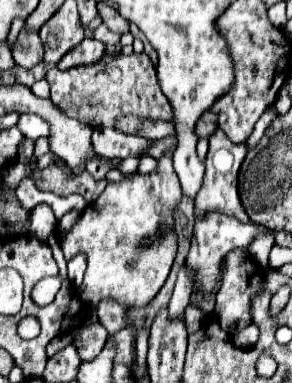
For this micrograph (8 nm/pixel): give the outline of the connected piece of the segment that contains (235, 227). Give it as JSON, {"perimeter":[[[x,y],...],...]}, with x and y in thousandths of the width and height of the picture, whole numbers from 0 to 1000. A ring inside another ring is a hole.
{"perimeter":[[[750,554],[668,564],[668,606],[661,606],[661,621],[654,621],[654,648],[647,648],[634,695],[668,710],[668,736],[682,736],[695,757],[723,757],[736,731],[743,731],[743,715],[750,715],[757,674],[771,663],[784,663],[798,648],[846,648],[860,637],[866,616],[887,611],[887,606],[908,606],[908,601],[914,601],[908,590],[887,590],[887,585],[866,585],[866,580],[832,585],[812,569],[771,564],[771,559],[750,559]]]}

